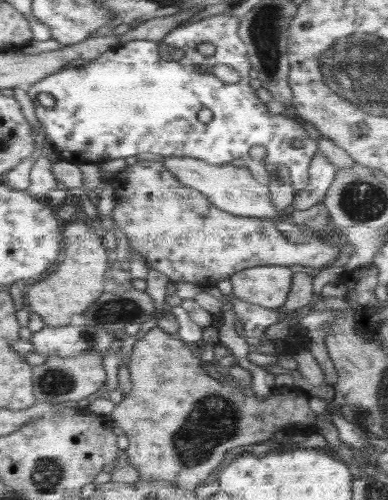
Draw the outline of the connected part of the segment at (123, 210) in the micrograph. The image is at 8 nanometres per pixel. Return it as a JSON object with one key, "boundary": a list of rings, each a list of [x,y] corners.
{"boundary":[[[144,156],[134,165],[127,165],[124,170],[116,172],[111,178],[115,190],[116,206],[110,217],[128,238],[129,245],[138,252],[147,266],[166,274],[170,282],[188,282],[206,289],[214,287],[219,281],[229,279],[233,274],[254,266],[303,265],[313,268],[333,266],[339,255],[348,252],[342,244],[328,244],[326,240],[314,240],[303,244],[293,244],[275,228],[275,221],[264,218],[233,216],[220,210],[198,190],[184,186],[174,174],[168,172],[162,162],[154,157]]]}

